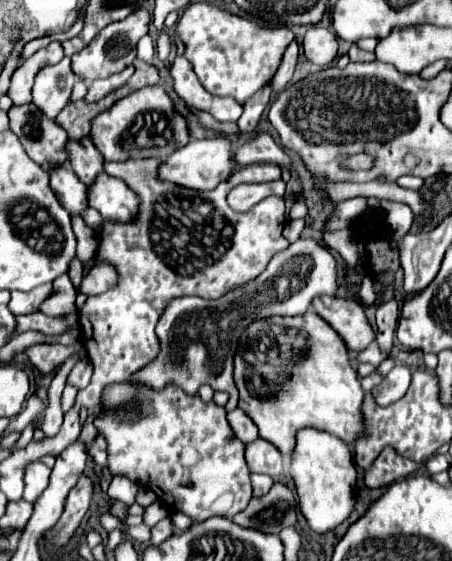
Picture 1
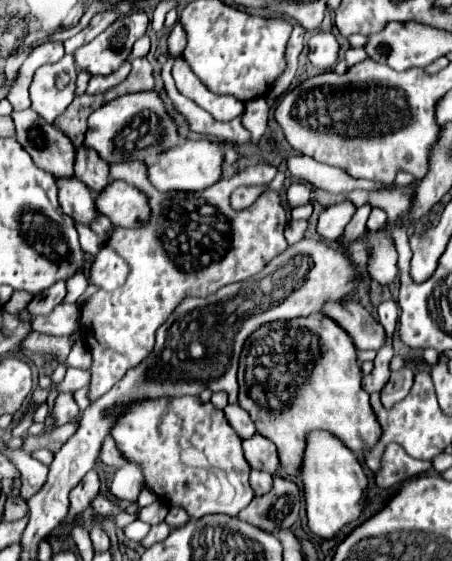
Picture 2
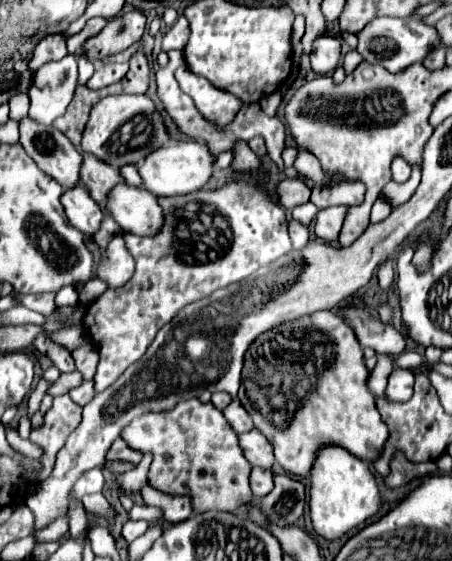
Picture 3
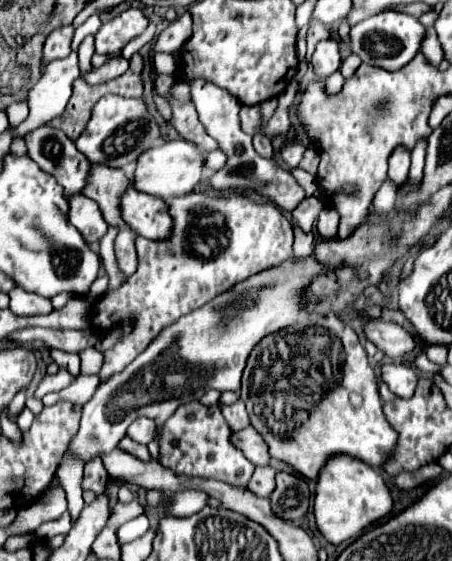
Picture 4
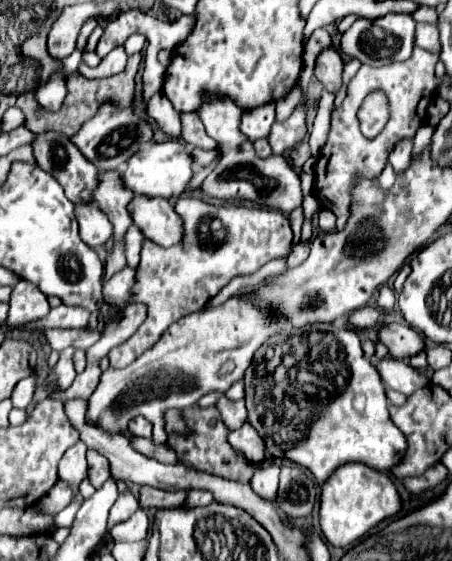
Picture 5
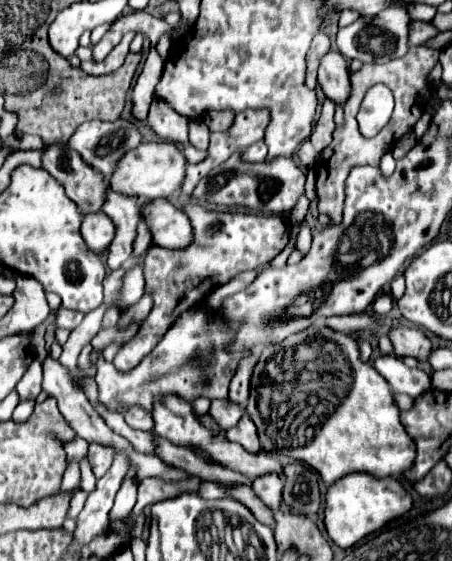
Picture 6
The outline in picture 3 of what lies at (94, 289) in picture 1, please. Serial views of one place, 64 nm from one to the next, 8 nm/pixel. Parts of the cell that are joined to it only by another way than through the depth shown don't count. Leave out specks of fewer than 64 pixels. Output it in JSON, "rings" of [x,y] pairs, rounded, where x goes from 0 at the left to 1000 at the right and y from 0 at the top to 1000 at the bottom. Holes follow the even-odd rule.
{"rings":[[[252,421],[221,460],[221,471],[212,478],[212,496],[235,503],[239,513],[261,513],[288,499],[292,485],[296,485],[292,456],[283,456],[274,428],[265,428],[265,421]]]}

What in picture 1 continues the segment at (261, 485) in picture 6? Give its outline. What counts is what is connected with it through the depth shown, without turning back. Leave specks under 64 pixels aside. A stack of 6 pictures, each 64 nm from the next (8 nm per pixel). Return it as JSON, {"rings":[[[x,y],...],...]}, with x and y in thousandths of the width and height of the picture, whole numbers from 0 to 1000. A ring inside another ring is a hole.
{"rings":[[[558,845],[558,884],[566,884],[566,888],[584,884],[602,870],[602,863],[606,863],[602,852],[575,848],[575,845]]]}

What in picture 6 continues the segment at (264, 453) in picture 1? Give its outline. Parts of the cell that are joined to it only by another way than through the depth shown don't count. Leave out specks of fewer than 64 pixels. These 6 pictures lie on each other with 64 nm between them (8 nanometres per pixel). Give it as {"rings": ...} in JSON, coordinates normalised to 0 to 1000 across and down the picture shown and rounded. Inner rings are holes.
{"rings":[[[540,738],[540,749],[531,749],[531,756],[522,763],[509,763],[500,770],[500,784],[527,788],[531,795],[540,795],[558,809],[571,809],[580,802],[580,791],[566,774],[566,759],[558,756],[558,749],[549,749],[549,738]]]}

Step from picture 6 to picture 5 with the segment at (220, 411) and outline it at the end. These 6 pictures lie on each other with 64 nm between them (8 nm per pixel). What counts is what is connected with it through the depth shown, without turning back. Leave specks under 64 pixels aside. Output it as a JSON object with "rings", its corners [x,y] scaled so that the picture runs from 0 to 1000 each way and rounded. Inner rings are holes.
{"rings":[[[487,709],[482,713],[482,731],[487,731],[487,738],[491,738],[491,749],[496,749],[496,756],[509,763],[509,766],[527,766],[527,763],[535,763],[535,756],[549,749],[544,745],[544,727],[540,727],[540,717],[535,713],[527,713],[527,717],[509,717],[504,709]]]}

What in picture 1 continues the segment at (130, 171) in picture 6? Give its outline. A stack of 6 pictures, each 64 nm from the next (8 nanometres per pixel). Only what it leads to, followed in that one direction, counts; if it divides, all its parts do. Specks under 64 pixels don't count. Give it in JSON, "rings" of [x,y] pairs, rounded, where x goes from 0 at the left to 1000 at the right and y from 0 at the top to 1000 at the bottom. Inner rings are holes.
{"rings":[[[456,246],[456,250],[425,250],[407,264],[389,267],[354,299],[354,317],[376,321],[385,328],[425,335],[425,339],[473,339],[487,324],[504,321],[518,299],[518,271],[509,264],[504,246]]]}

